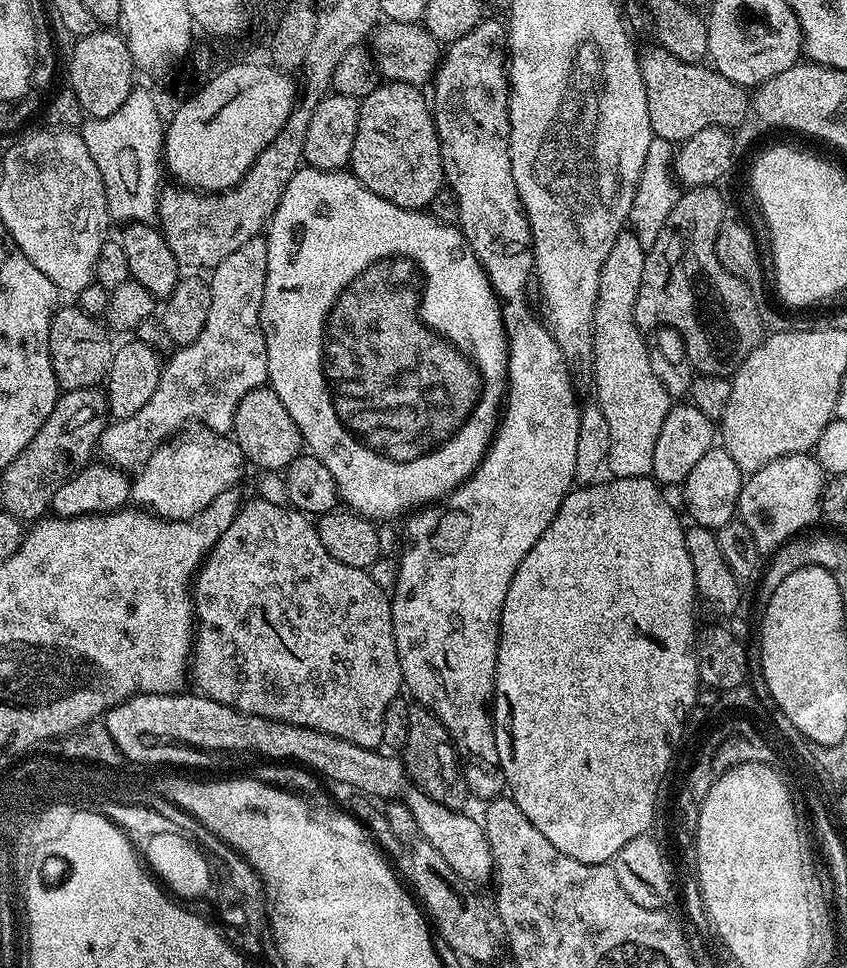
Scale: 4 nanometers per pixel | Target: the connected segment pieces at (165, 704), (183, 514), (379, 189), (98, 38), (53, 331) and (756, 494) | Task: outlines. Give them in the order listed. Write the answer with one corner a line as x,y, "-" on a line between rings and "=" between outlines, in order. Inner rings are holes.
168,693
166,695
132,696
131,699
123,700
121,704
104,713
102,723
106,726
106,730
110,730
110,738
114,738
125,761
133,760
136,764
172,764
177,760
178,763
184,764
187,760
194,759
196,752
257,752
258,755
264,756
260,758
268,762
295,762
312,769
325,781
337,780
338,783
345,784
348,788
356,788
352,790
361,796
375,798
377,801
384,800
380,802
400,801
407,805
410,812
414,814
414,822
418,822
419,835
446,858
461,879
472,886
476,886
476,883
484,884
487,880
489,883
493,879
494,869
490,854
490,842
484,833
483,823
477,817
475,820
474,817
467,816
467,811
447,808
434,802
434,798
430,798
408,779
403,759
396,757
395,760
392,757
395,755
385,754
375,748
363,748
337,736
322,734
318,730
310,730
261,716
251,716
245,712
234,710
222,702
211,700
209,696
184,695
=
204,425
178,432
156,448
131,481
131,501
164,520
188,520
197,516
218,496
235,487
246,461
235,439
=
377,83
374,91
360,101
358,134
354,134
354,150
350,171
378,198
399,208
424,210
445,187
444,167
440,157
440,140
436,136
434,113
419,87
414,84
=
97,30
89,36
81,36
76,41
74,52
66,60
70,89
77,95
81,108
91,119
106,118
114,114
132,92
132,75
138,72
132,63
128,42
116,30
=
61,305
52,315
48,353
54,368
56,387
62,392
97,387
108,374
112,364
113,344
107,329
95,317
79,306
=
795,452
789,456
778,458
762,470
751,473
740,485
740,507
738,519
754,534
754,546
758,546
761,554
775,553
787,540
793,539
811,526
815,520
821,519
820,500
824,497
826,474
818,466
815,455
806,452

